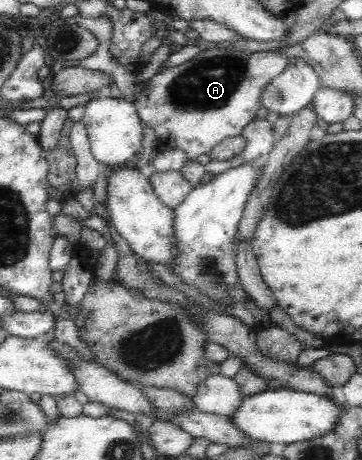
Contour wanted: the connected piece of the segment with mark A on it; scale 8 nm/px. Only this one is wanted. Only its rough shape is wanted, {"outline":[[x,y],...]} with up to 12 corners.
{"outline":[[205,46],[132,104],[157,150],[188,160],[240,136],[286,68]]}

